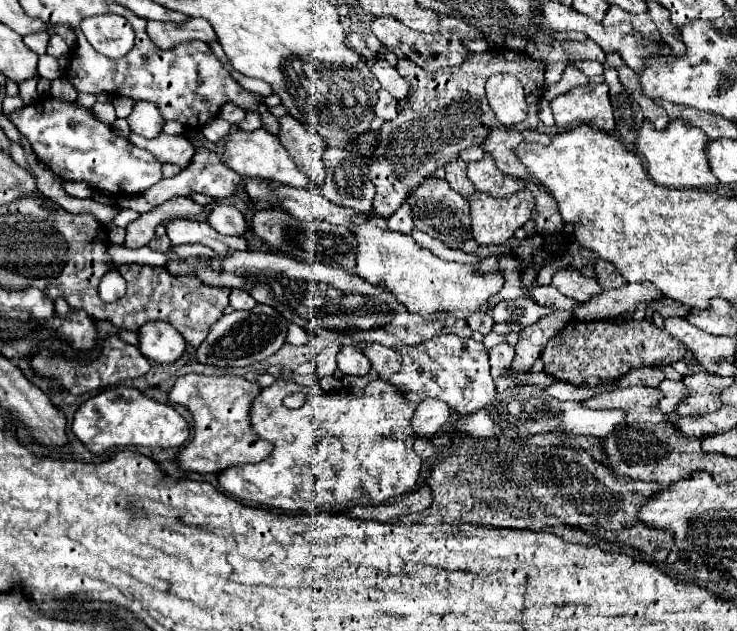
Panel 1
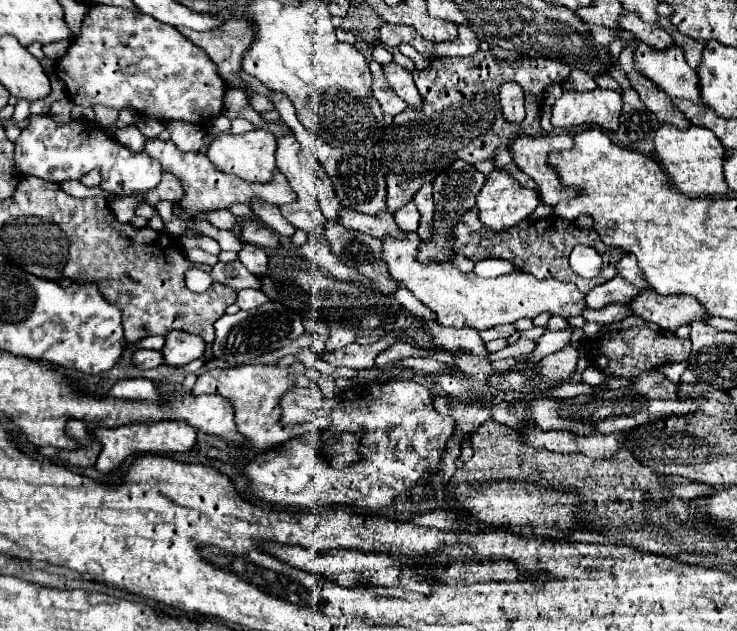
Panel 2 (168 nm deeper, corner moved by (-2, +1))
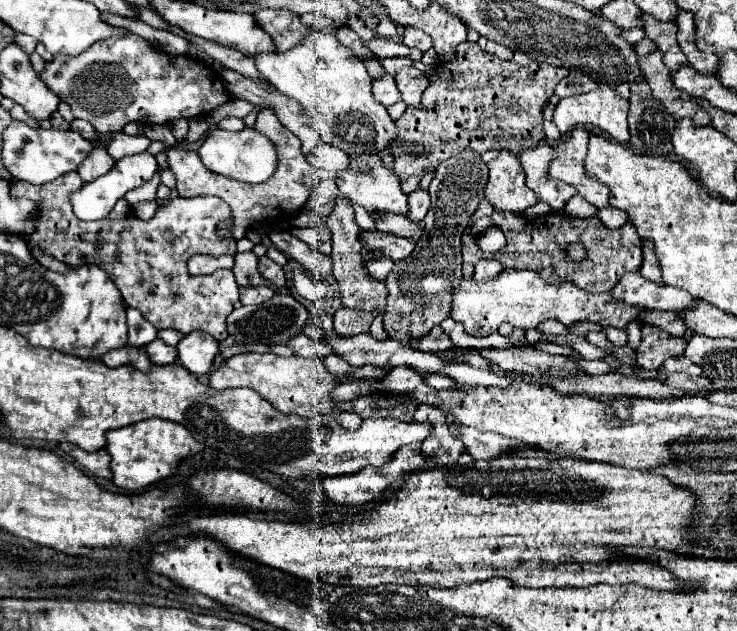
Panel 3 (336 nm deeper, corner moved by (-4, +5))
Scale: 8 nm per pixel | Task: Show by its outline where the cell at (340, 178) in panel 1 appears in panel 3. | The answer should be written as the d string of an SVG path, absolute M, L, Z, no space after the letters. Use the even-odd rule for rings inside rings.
M354 154L354 156L350 156L348 168L340 170L336 174L338 174L336 184L338 184L340 192L352 204L358 204L358 206L366 208L368 212L384 210L384 212L394 212L394 214L406 214L408 196L402 192L398 176L384 166L382 156L378 156L378 154Z

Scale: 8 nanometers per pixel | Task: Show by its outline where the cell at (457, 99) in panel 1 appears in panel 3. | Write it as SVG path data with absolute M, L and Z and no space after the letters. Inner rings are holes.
M464 42L460 46L460 52L456 52L450 62L442 62L432 74L428 74L428 88L422 94L422 106L408 108L396 120L398 138L386 150L392 154L392 172L400 178L402 192L412 194L424 174L434 172L440 162L464 150L474 150L478 154L484 154L488 150L508 150L518 154L522 148L538 146L544 140L542 108L554 94L554 86L566 74L566 68L542 66L540 62L518 66L516 62L500 60L498 56L484 52L476 42Z

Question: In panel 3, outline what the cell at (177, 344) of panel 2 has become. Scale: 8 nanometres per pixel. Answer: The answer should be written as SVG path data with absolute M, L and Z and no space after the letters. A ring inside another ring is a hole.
M190 332L176 346L178 362L192 374L208 374L218 354L218 342L206 332Z

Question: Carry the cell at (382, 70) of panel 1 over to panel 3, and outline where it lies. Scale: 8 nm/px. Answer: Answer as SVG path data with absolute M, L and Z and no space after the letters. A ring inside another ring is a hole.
M404 66L404 68L396 74L396 84L398 84L398 90L402 92L402 100L404 100L408 106L418 108L418 106L420 106L422 92L424 92L424 88L426 88L426 84L428 84L426 74L420 72L420 70L414 68L414 66Z

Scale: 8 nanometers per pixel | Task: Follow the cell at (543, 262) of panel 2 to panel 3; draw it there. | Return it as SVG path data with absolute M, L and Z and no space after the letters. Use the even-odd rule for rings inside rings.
M550 212L546 216L530 220L530 226L518 220L518 232L512 230L512 238L508 238L506 246L492 254L482 252L476 244L476 236L468 232L462 236L462 256L468 264L476 264L482 258L494 258L506 268L534 268L546 278L556 274L564 280L574 280L574 284L580 284L580 288L586 292L608 292L618 284L622 274L638 272L642 264L642 242L630 222L616 230L610 230L598 218L578 218L570 214ZM570 244L584 246L586 258L582 262L568 258L566 246Z

